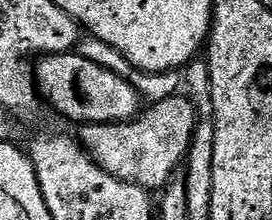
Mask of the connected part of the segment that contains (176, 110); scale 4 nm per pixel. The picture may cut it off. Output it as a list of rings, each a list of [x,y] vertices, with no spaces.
[[[174,97],[156,100],[127,123],[84,124],[79,138],[89,156],[115,178],[146,189],[161,189],[176,176],[177,166],[186,162],[196,125],[197,110],[187,98]]]

